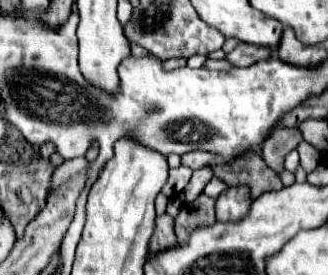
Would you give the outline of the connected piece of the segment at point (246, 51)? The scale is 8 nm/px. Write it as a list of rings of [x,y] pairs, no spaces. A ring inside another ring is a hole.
[[[238,44],[228,56],[226,60],[230,60],[234,66],[252,66],[258,60],[268,60],[272,56],[272,48],[266,46],[254,46],[254,44]]]

